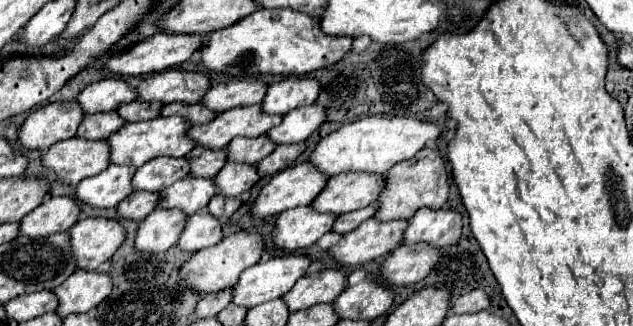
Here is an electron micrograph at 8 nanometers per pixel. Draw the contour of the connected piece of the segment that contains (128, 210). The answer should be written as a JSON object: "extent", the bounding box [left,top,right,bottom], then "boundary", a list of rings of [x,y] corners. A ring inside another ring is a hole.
{"extent":[117,192,157,220],"boundary":[[[133,192],[123,202],[117,204],[117,214],[125,220],[143,220],[149,212],[153,212],[153,204],[157,204],[157,194],[151,192]]]}

